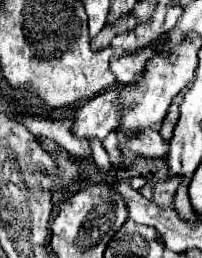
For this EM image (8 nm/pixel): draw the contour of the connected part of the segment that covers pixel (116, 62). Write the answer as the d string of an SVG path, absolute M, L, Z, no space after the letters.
M146 46L134 54L122 54L120 58L112 58L110 70L118 78L118 84L126 86L126 84L132 84L138 76L142 76L142 70L150 54L154 54L154 46Z

